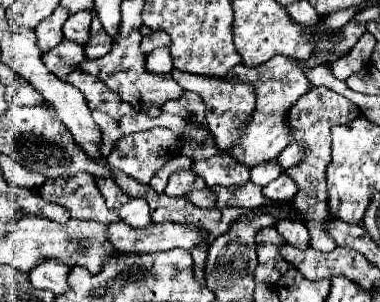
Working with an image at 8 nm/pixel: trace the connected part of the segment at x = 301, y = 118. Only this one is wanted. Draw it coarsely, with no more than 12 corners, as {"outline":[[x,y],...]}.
{"outline":[[310,88],[290,124],[304,158],[290,168],[310,246],[334,248],[326,220],[330,130],[360,116],[348,98]]}

